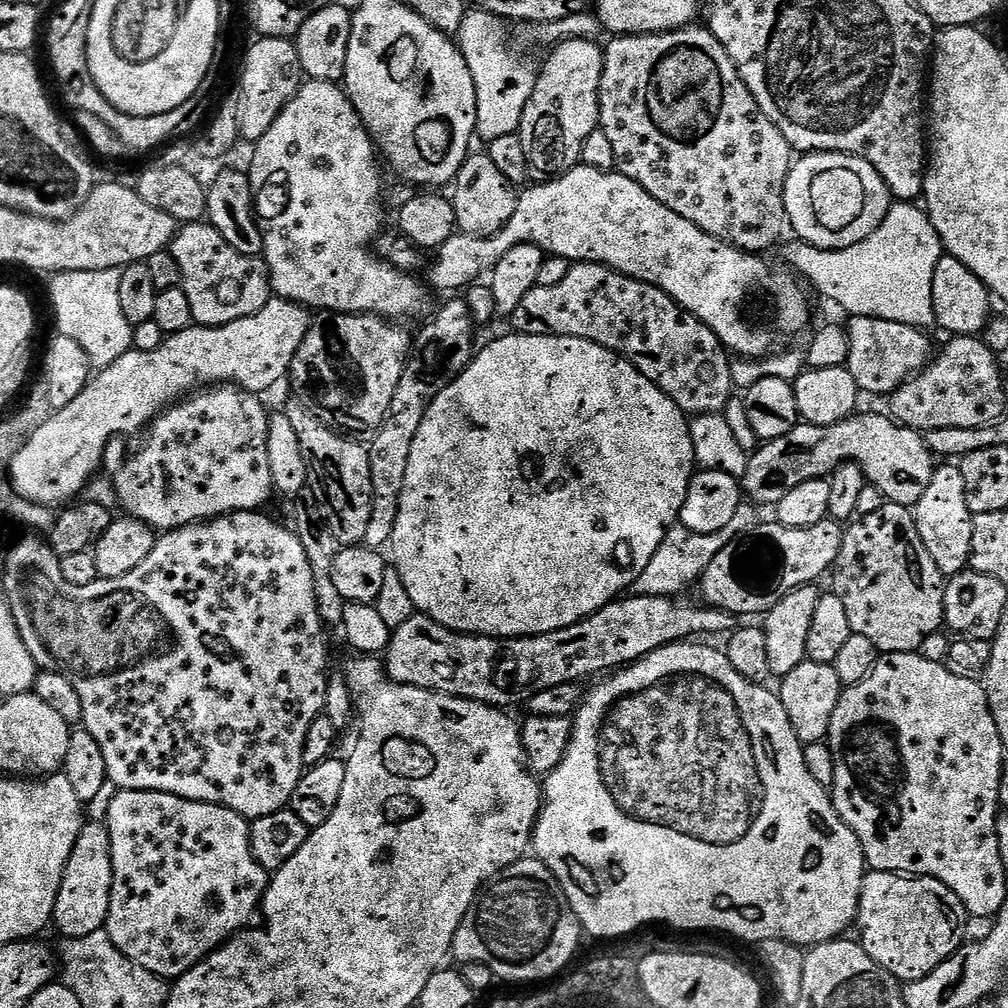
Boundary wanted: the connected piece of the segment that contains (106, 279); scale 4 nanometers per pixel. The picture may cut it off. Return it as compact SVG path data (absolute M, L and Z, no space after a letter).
M121 269L90 270L89 272L57 272L51 277L48 296L56 315L55 331L73 340L86 354L89 365L99 370L118 362L122 354L133 351L133 325L122 314L118 303L118 282Z

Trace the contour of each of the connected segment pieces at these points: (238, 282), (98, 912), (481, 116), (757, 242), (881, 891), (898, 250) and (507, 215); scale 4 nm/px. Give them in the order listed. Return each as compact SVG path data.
M211 224L183 225L172 239L170 251L178 266L180 287L190 302L190 314L197 325L218 328L238 318L250 318L273 299L268 267L260 256L243 256L234 250Z
M85 823L84 829L78 834L78 842L74 842L74 850L66 862L64 877L58 890L56 911L54 913L54 928L68 940L86 938L86 934L101 931L107 925L110 898L112 897L112 843L107 827L103 823Z
M468 10L464 13L458 33L458 47L466 58L466 66L470 66L470 78L474 78L478 98L476 136L484 142L519 133L526 102L530 102L530 94L534 94L536 85L537 65L532 65L526 57L516 53L507 27L509 25L492 12Z
M689 26L679 32L656 32L650 36L618 36L609 39L609 44L604 52L604 69L602 70L602 82L600 83L600 123L599 131L606 134L606 138L610 140L610 147L614 150L614 158L616 159L616 168L626 178L630 178L634 182L638 182L638 186L642 186L642 190L646 190L646 194L650 194L662 206L666 206L670 210L674 210L674 214L678 214L682 218L686 218L686 222L690 222L694 226L698 226L706 234L710 234L719 240L725 240L726 243L734 248L740 249L741 252L751 252L753 254L767 253L767 248L772 248L776 243L781 243L780 235L783 234L784 228L786 232L786 217L784 215L784 187L786 186L786 178L788 172L792 169L794 163L794 149L789 144L787 138L775 128L773 124L766 118L766 114L758 106L758 102L750 94L748 87L742 82L742 78L736 72L734 62L726 54L726 50L718 42L718 38L714 38L712 33L704 26Z
M869 871L862 882L858 943L901 982L921 980L965 943L966 913L958 894L929 876Z
M912 202L893 203L892 209L888 211L878 230L870 234L870 238L837 252L824 252L813 244L805 244L799 238L793 241L793 244L783 245L784 260L793 268L791 271L801 272L826 299L833 300L840 308L845 308L849 317L869 316L871 319L889 320L921 330L933 327L936 319L932 301L934 270L940 257L945 255L945 250L923 207Z
M487 154L469 155L458 170L452 190L450 199L456 211L456 227L466 236L493 236L506 226L506 222L510 222L516 209L517 189L498 174L498 166L490 162Z

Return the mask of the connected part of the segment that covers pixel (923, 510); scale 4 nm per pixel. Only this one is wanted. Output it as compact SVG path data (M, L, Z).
M952 462L941 464L944 465L941 468L939 465L933 471L930 478L930 486L926 486L926 494L922 494L922 498L914 505L914 519L918 534L930 554L930 558L934 558L934 566L938 566L938 570L943 576L951 578L969 567L968 559L970 558L970 542L972 541L973 515L966 506L966 485L962 482L962 474L959 467Z

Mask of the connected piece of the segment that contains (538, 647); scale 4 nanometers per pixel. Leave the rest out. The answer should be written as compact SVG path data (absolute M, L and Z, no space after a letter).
M628 594L574 626L541 636L522 636L519 640L452 632L428 616L412 614L409 620L395 625L386 653L386 675L393 684L426 688L442 696L461 696L504 710L507 704L523 705L534 694L542 694L542 690L635 664L667 644L708 638L704 636L716 636L719 632L728 634L737 627L737 617L711 606L699 607L670 596Z

